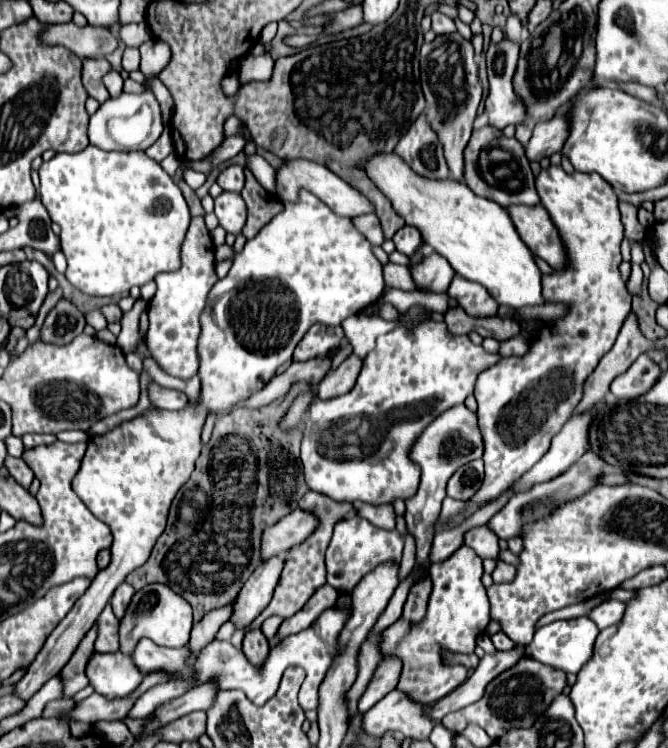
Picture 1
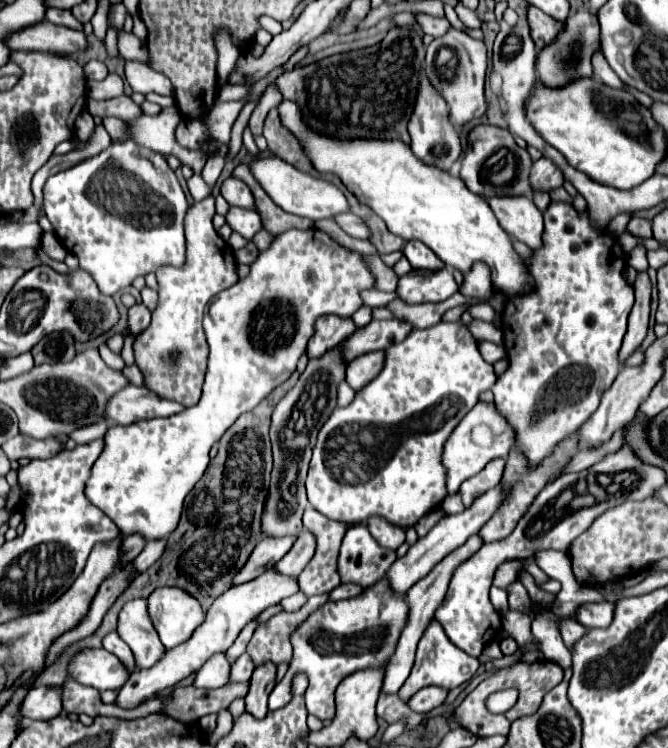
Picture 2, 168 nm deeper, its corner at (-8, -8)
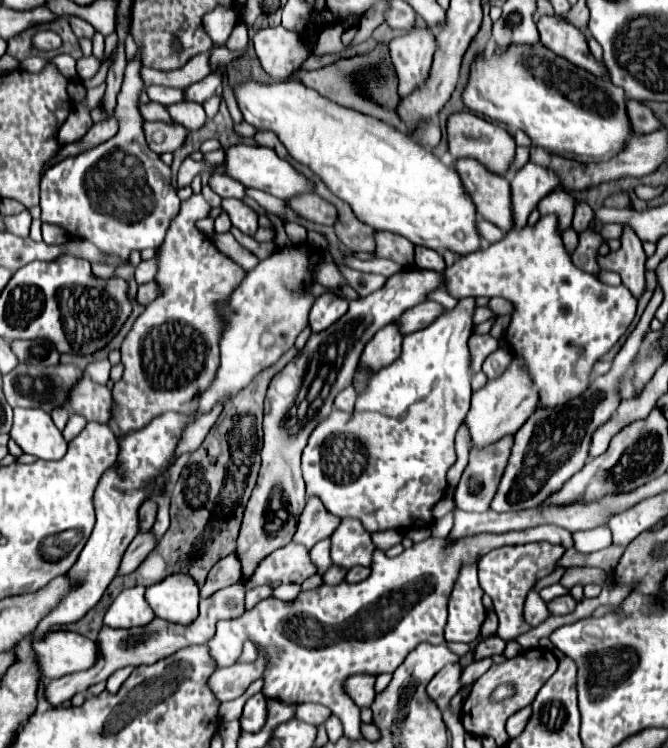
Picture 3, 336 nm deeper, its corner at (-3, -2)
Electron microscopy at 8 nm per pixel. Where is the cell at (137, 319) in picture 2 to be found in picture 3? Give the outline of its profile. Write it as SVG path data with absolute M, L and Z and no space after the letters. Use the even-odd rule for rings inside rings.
M148 282L148 284L144 284L144 286L138 288L138 296L136 296L136 300L138 300L138 304L146 306L146 304L152 302L156 296L158 296L158 288L154 286L154 282Z

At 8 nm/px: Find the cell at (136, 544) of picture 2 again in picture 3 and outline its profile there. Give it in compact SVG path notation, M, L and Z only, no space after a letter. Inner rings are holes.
M146 500L142 502L140 510L138 510L138 526L140 526L140 532L148 532L154 524L154 518L156 518L156 504Z

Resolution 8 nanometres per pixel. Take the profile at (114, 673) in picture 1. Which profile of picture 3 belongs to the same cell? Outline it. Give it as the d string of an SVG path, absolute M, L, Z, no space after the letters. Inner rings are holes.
M50 632L42 642L34 642L34 648L42 662L42 676L48 680L90 670L98 662L96 642L78 632Z

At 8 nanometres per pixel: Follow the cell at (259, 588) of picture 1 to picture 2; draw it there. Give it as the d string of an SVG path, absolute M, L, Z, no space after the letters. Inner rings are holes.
M305 530L295 542L297 544L275 564L275 568L283 574L297 576L299 572L303 572L305 564L315 554L315 536L311 536L311 532Z

